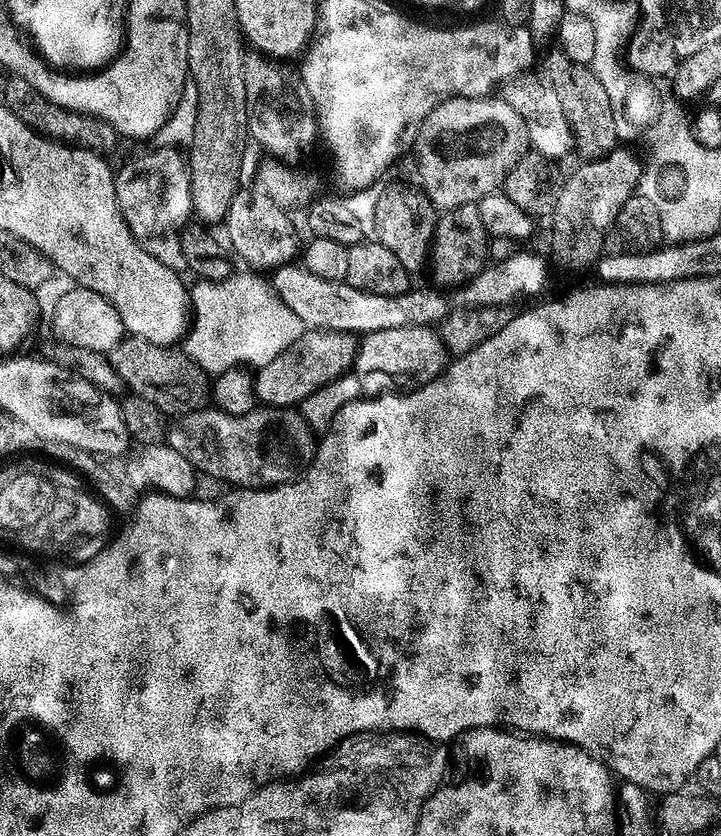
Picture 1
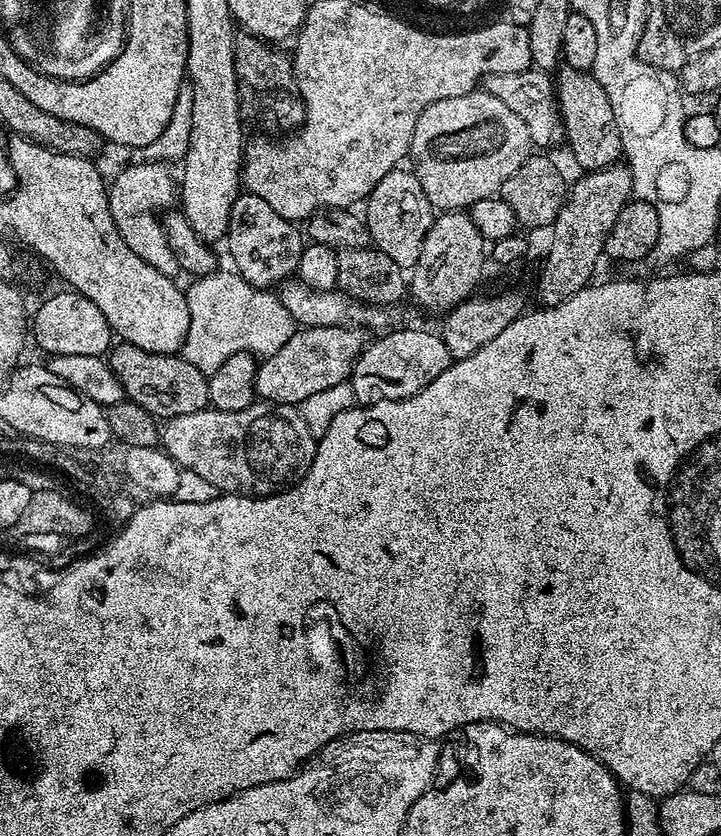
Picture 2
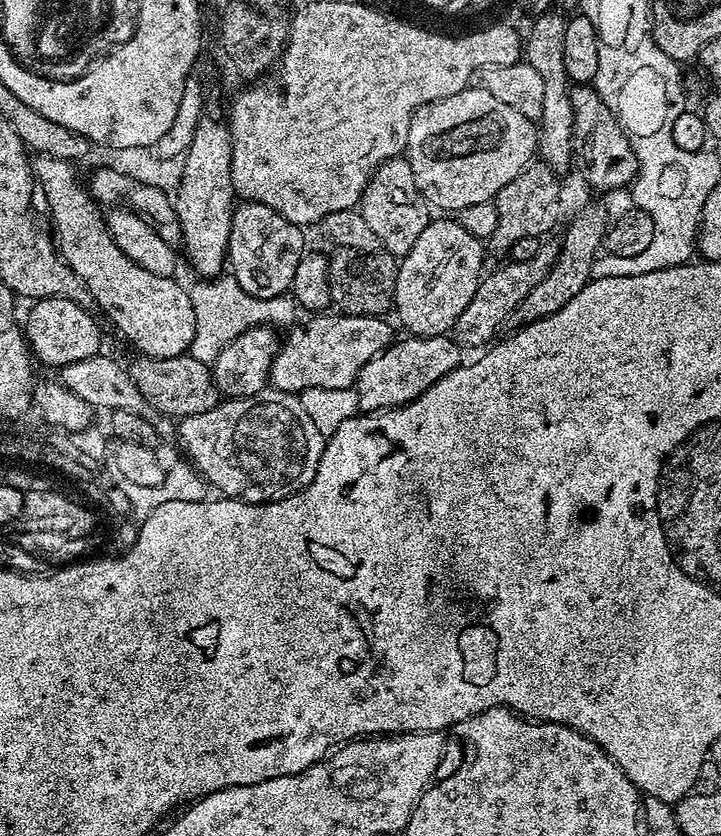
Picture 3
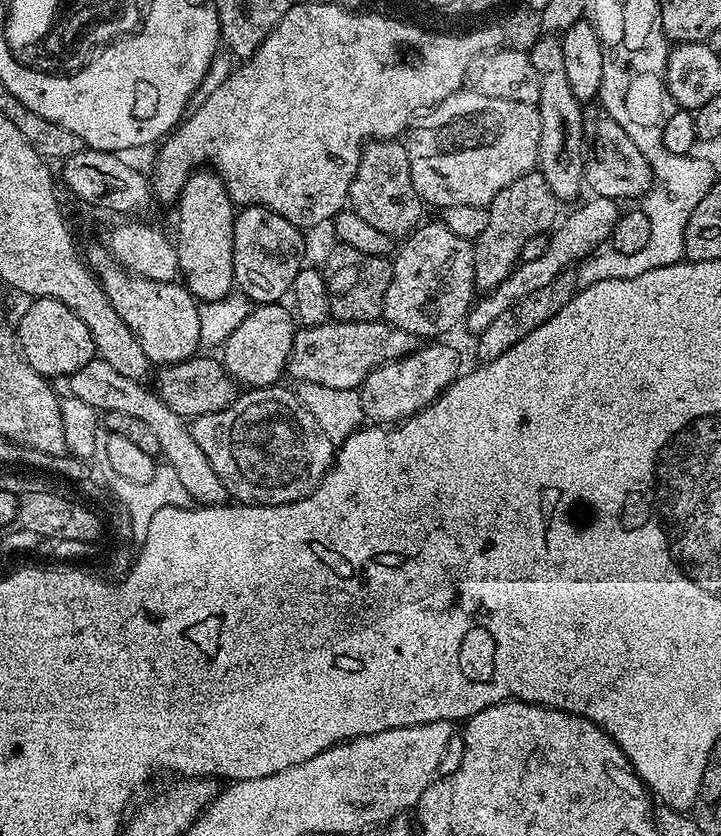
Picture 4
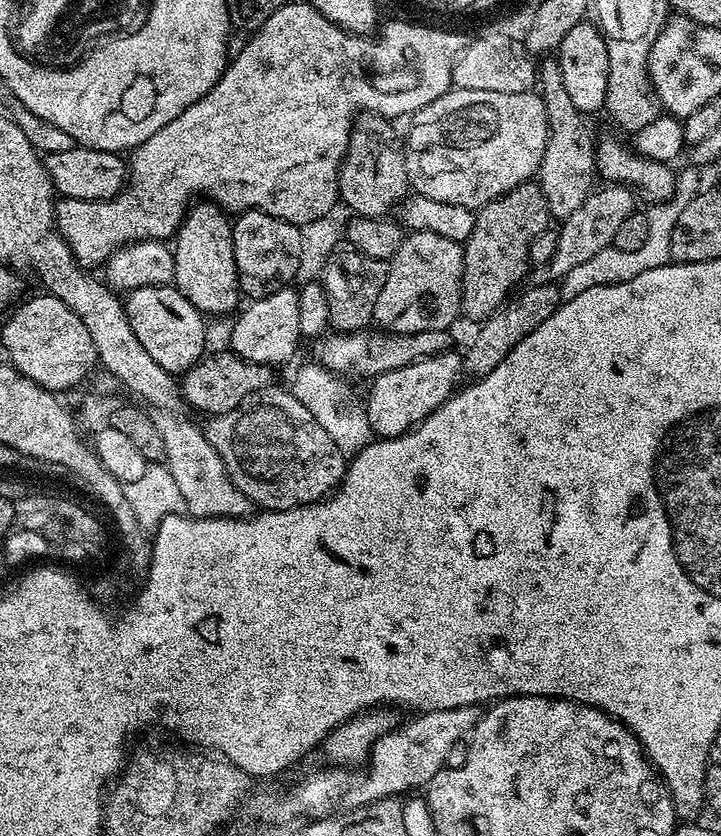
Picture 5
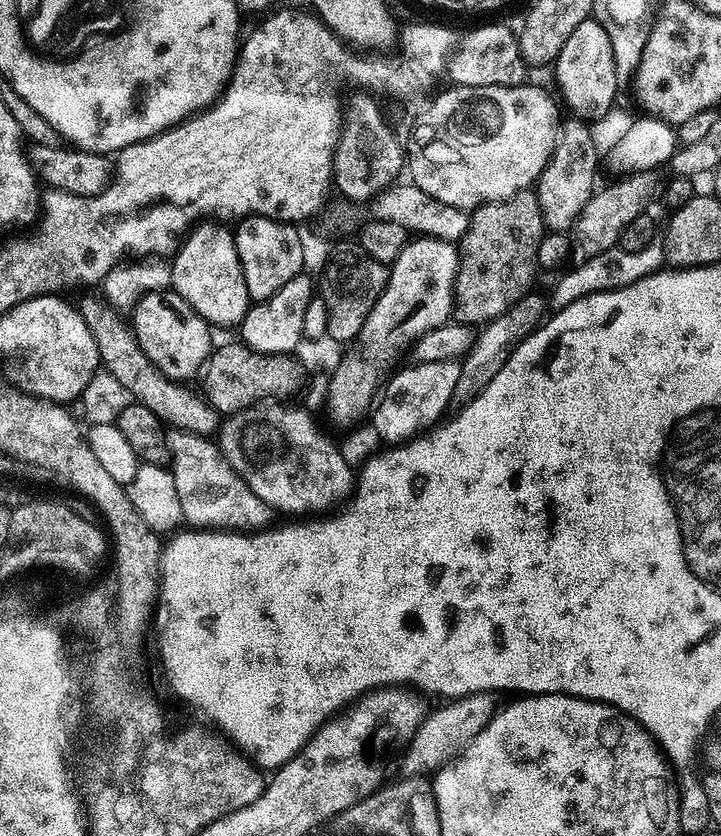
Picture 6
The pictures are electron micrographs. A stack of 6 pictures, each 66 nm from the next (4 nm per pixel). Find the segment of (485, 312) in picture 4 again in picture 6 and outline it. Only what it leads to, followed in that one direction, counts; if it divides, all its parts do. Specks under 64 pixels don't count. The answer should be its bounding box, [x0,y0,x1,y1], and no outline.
[574,172,658,258]

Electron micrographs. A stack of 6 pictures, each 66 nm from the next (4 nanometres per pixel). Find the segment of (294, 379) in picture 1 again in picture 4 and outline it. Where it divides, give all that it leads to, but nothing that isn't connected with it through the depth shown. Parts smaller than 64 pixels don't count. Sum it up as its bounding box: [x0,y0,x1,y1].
[286,318,421,392]

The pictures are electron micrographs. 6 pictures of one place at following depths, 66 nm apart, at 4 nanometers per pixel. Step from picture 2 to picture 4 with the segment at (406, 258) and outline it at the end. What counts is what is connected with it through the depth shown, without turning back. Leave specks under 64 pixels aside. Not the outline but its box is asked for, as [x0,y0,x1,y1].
[348,139,426,238]

